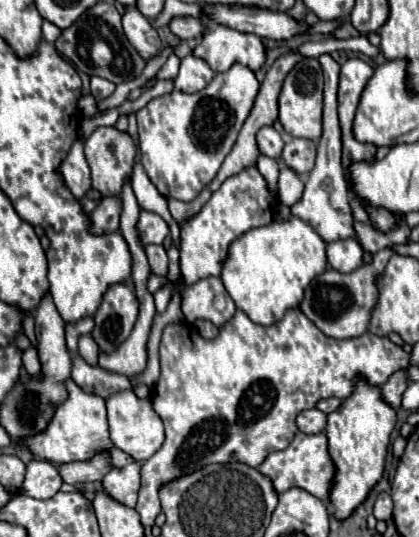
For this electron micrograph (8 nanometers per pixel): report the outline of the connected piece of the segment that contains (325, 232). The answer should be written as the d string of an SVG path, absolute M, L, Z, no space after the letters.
M322 55L320 65L324 69L324 79L326 79L326 87L324 87L324 133L322 133L322 139L318 143L316 167L310 171L310 175L306 179L304 195L302 195L300 203L290 207L290 211L294 217L300 217L302 221L310 223L320 233L320 237L330 243L330 241L352 237L356 233L352 227L352 223L354 223L352 211L348 205L348 185L344 181L344 173L342 173L342 165L340 165L342 143L340 143L340 125L338 125L338 113L336 113L336 107L338 107L336 91L338 91L340 65L330 55Z

